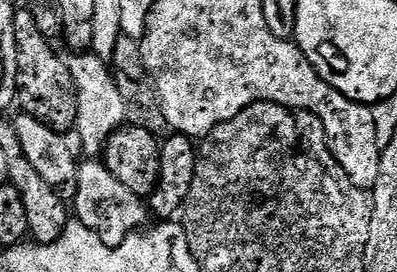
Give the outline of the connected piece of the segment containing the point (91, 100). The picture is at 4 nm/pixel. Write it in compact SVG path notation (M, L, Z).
M91 51L73 53L66 58L67 70L73 79L74 89L77 91L77 119L75 120L75 135L81 141L81 147L86 158L98 158L107 140L116 130L126 124L125 105L121 93L117 90L115 77L112 76L110 66Z

